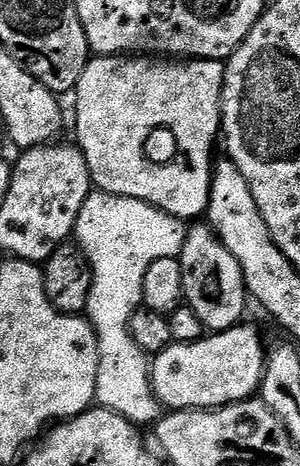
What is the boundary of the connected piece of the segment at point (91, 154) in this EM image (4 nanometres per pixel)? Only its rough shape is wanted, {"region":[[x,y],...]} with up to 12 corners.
{"region":[[89,58],[93,188],[208,210],[221,60]]}

